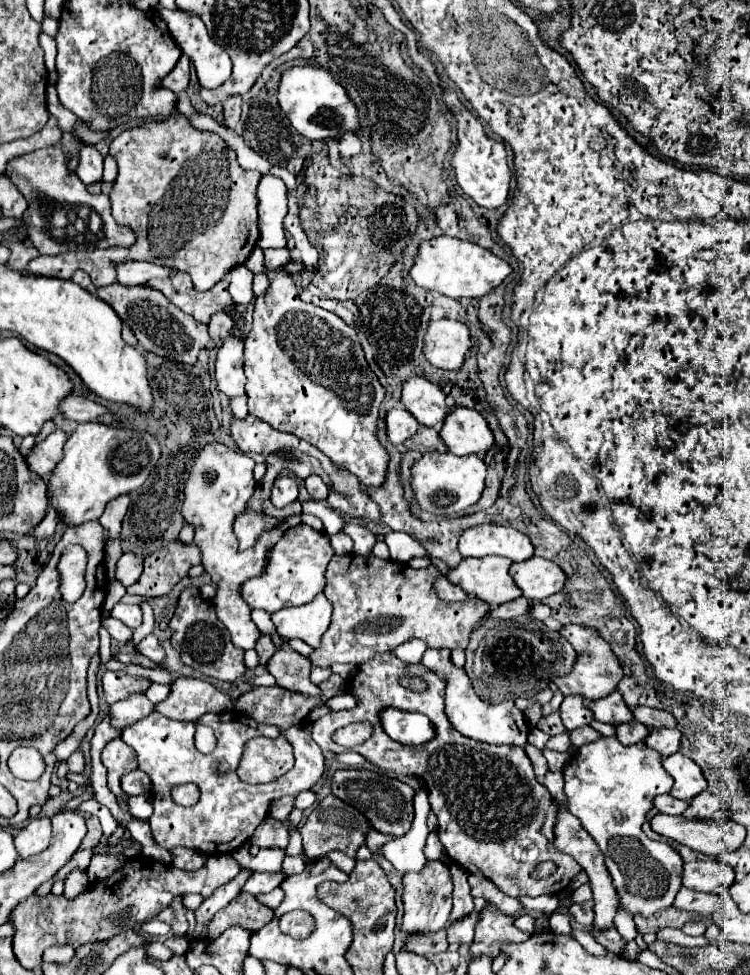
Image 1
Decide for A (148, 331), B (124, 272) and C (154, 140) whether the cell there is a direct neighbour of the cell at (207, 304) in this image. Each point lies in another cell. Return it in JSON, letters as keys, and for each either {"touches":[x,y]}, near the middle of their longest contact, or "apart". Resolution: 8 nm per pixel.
{"A":{"touches":[175,304]},"B":{"touches":[160,278]},"C":{"touches":[193,283]}}

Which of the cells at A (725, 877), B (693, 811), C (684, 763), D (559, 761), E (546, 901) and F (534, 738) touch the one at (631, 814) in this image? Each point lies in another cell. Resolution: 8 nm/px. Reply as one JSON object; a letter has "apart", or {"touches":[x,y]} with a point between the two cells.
{"A":{"touches":[682,874]},"B":"apart","C":{"touches":[669,774]},"D":{"touches":[568,762]},"E":"apart","F":"apart"}

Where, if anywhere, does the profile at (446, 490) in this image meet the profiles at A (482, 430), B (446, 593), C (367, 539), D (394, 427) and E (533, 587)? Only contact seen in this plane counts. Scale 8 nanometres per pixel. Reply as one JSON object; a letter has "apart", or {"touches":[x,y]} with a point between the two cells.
{"A":{"touches":[462,454]},"B":"apart","C":"apart","D":"apart","E":"apart"}

